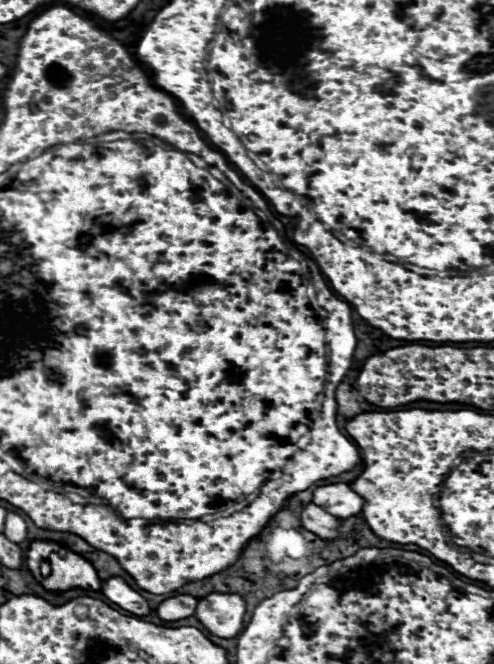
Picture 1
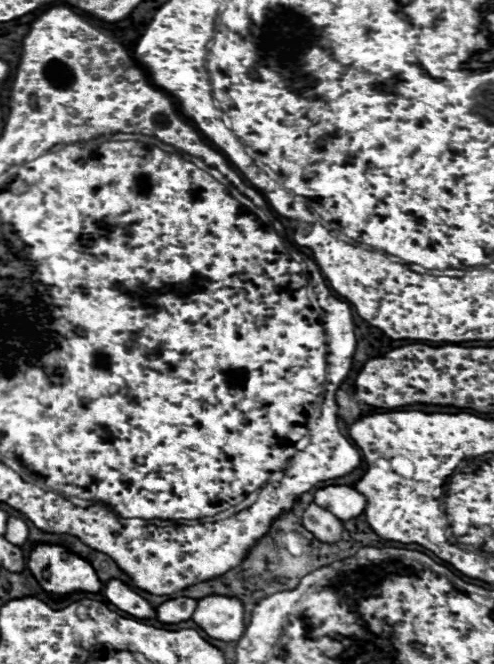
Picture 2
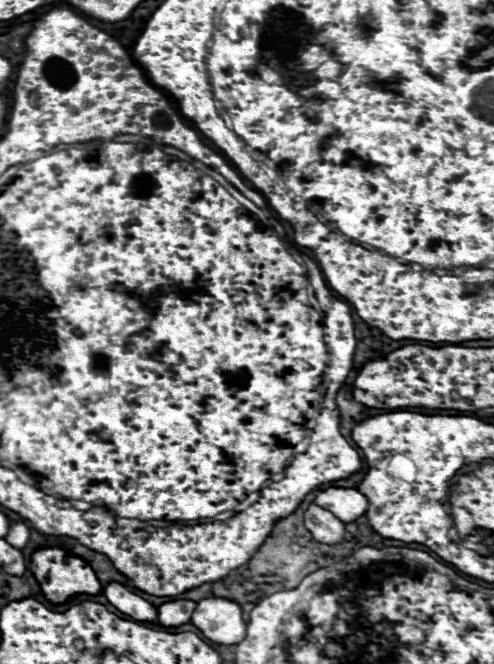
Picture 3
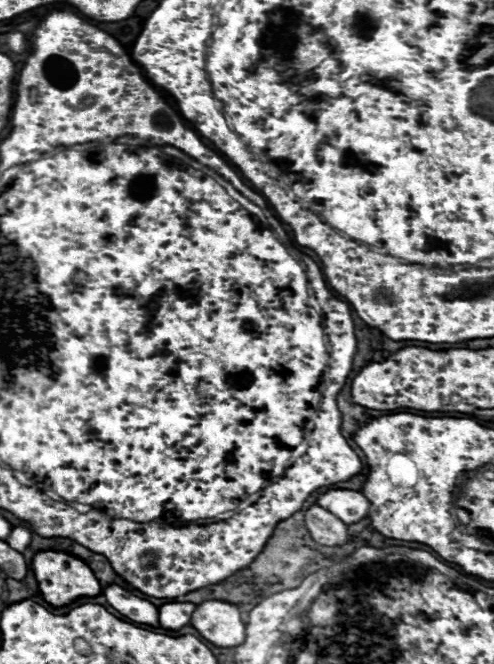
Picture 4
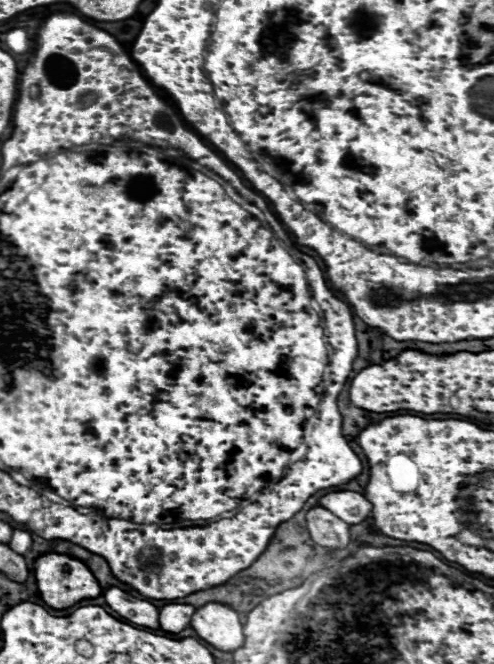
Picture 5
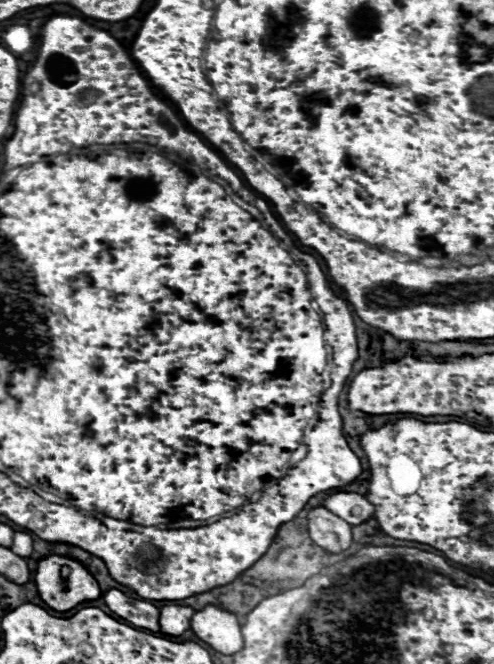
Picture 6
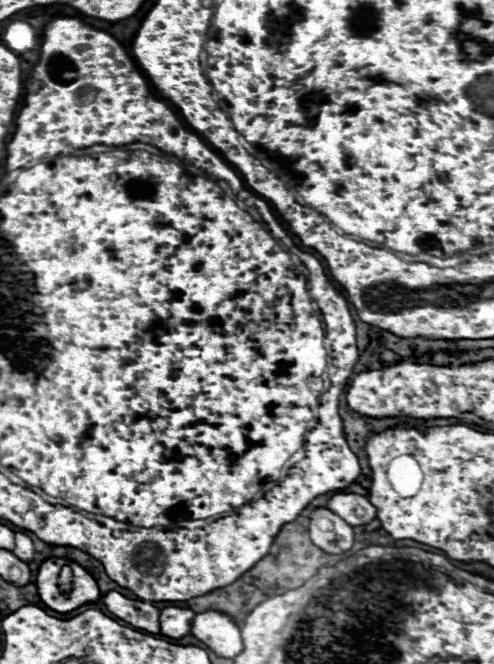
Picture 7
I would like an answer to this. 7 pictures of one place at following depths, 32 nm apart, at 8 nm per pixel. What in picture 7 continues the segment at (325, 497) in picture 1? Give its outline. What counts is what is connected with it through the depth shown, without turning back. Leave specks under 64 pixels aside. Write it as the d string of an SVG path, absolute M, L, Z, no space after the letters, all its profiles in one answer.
M334 494L326 508L346 520L350 526L362 526L376 518L376 508L366 496L360 494Z

